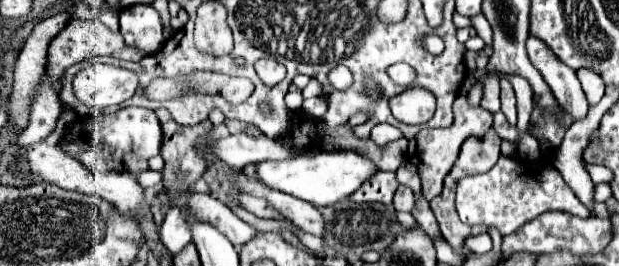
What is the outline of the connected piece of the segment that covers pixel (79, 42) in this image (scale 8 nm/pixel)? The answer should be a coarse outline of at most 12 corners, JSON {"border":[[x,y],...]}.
{"border":[[71,19],[49,45],[45,75],[59,93],[65,69],[95,55],[139,61],[121,33]]}

